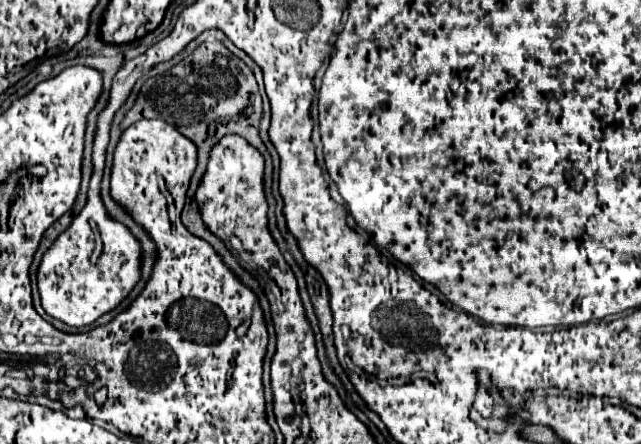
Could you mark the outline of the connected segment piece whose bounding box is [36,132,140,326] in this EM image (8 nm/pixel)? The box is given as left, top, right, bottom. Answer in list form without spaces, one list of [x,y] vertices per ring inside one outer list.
[[[96,132],[86,206],[44,252],[36,272],[42,308],[46,314],[68,326],[92,324],[96,318],[116,308],[140,280],[140,244],[124,224],[108,218],[100,200],[100,178],[104,170],[106,146],[108,140],[104,140],[104,134]]]

